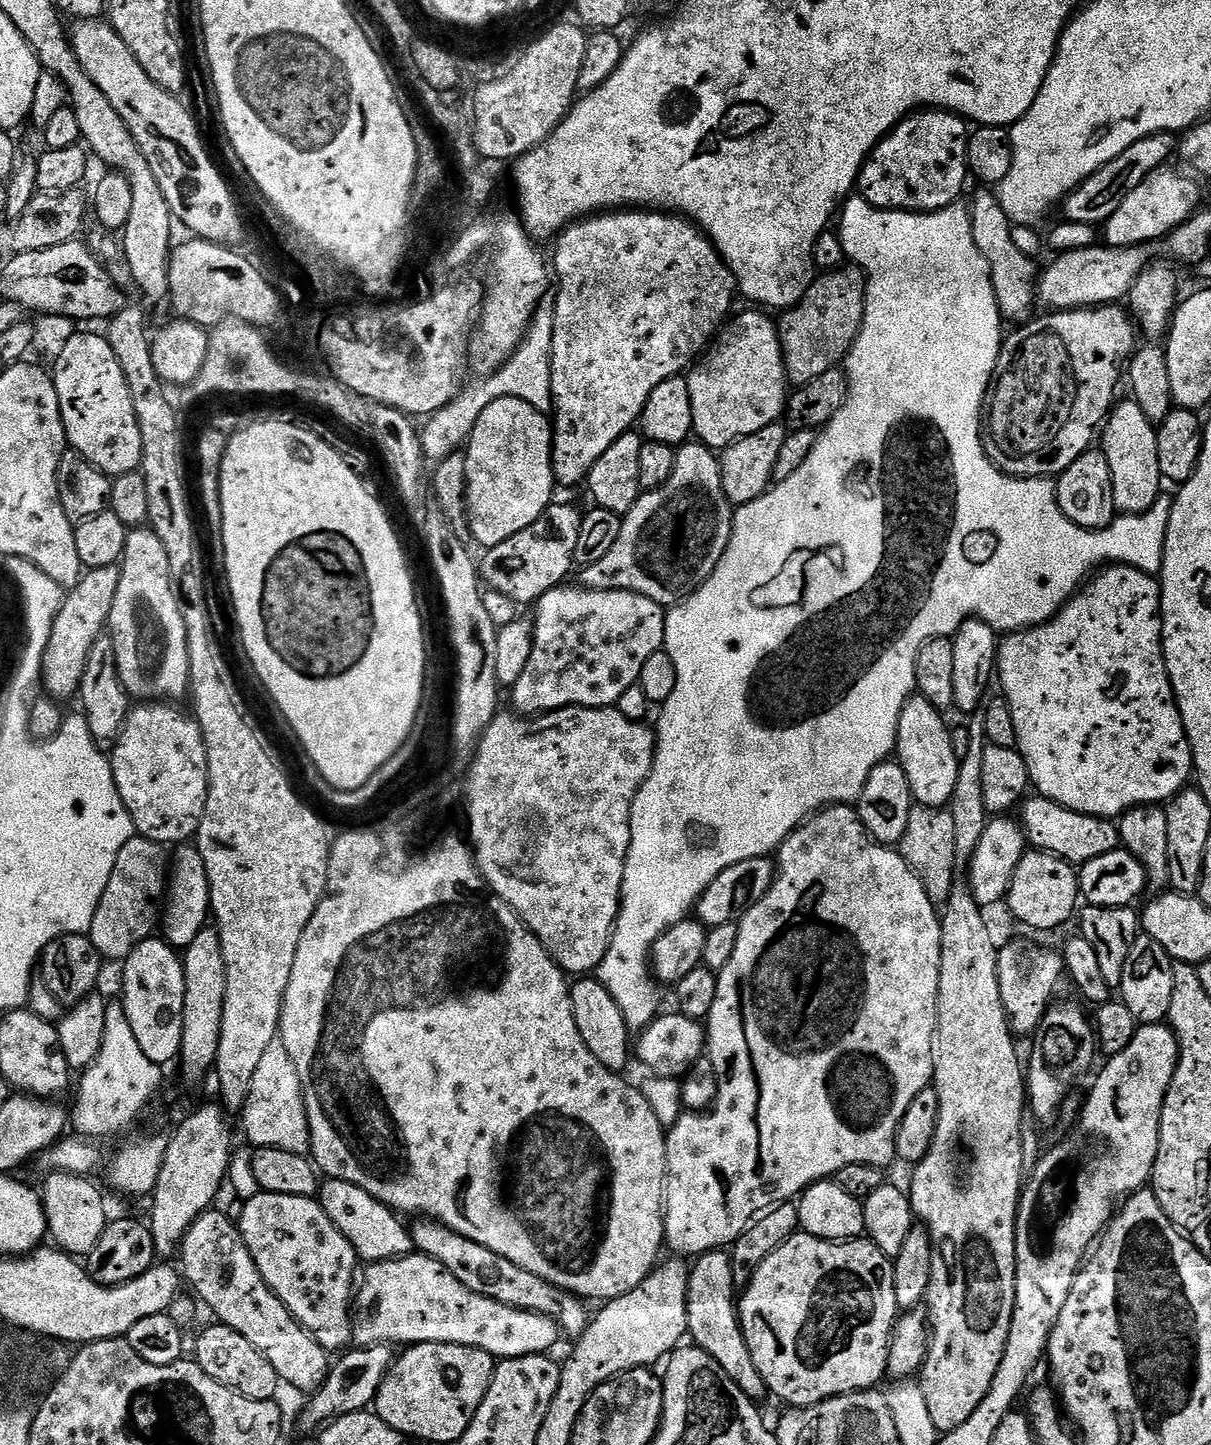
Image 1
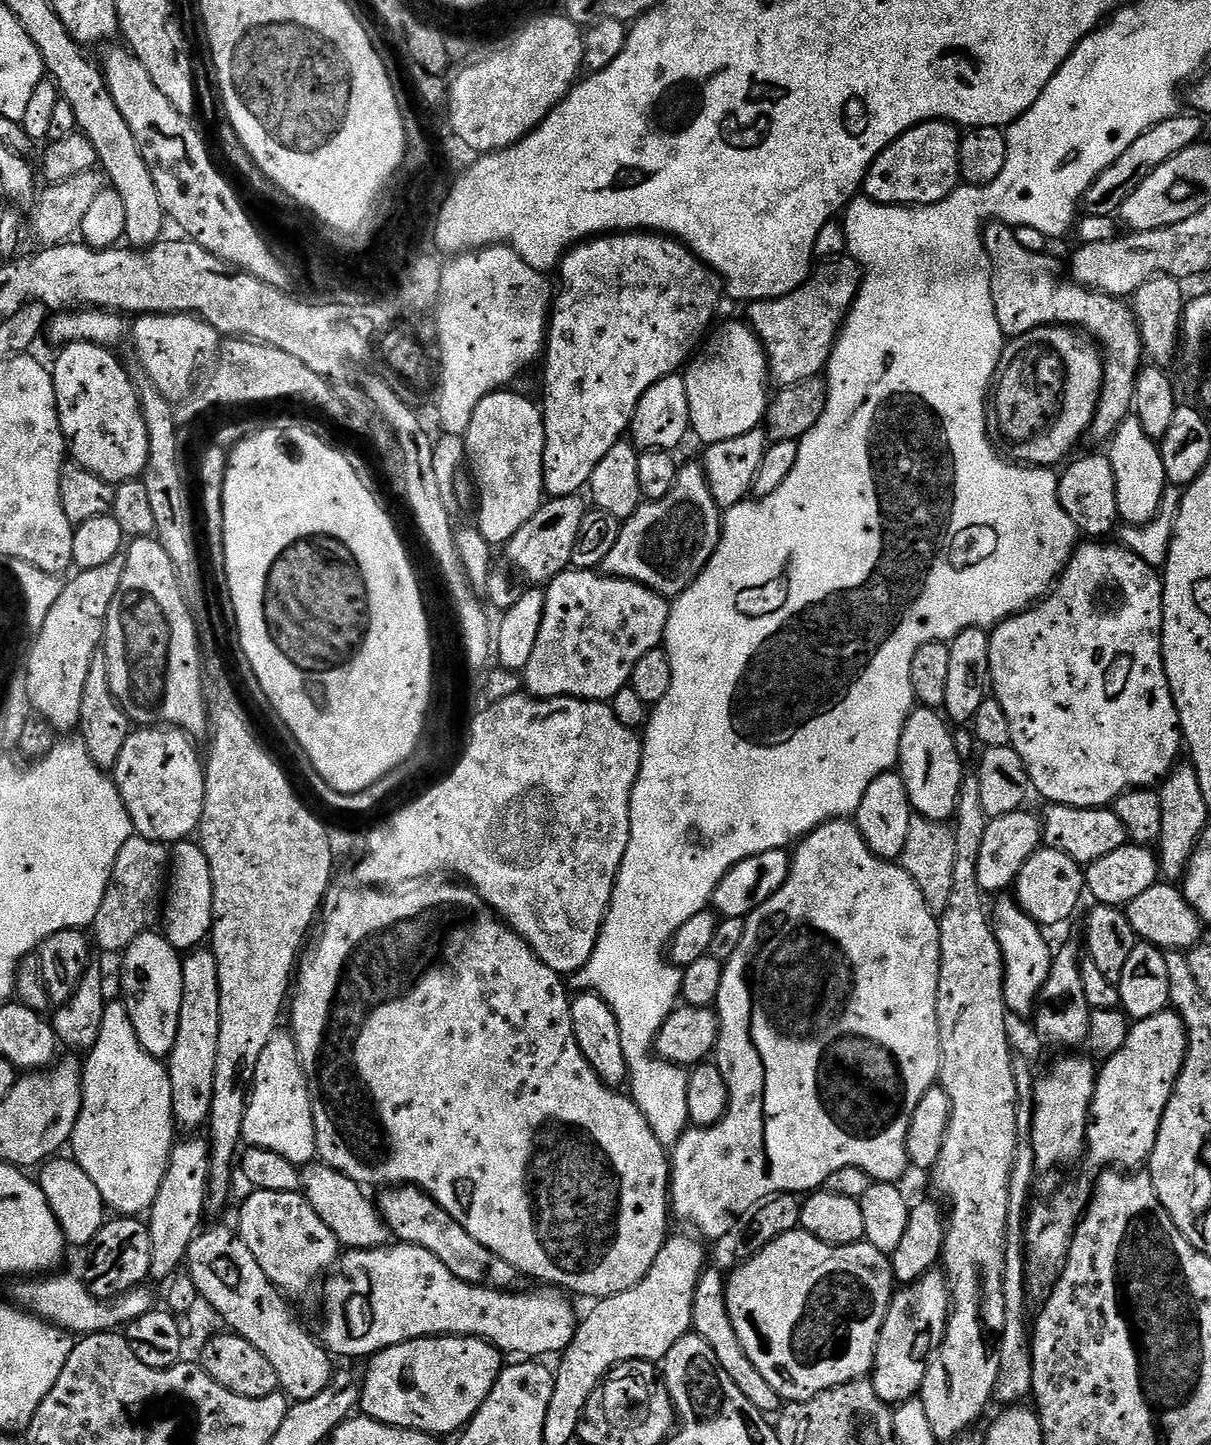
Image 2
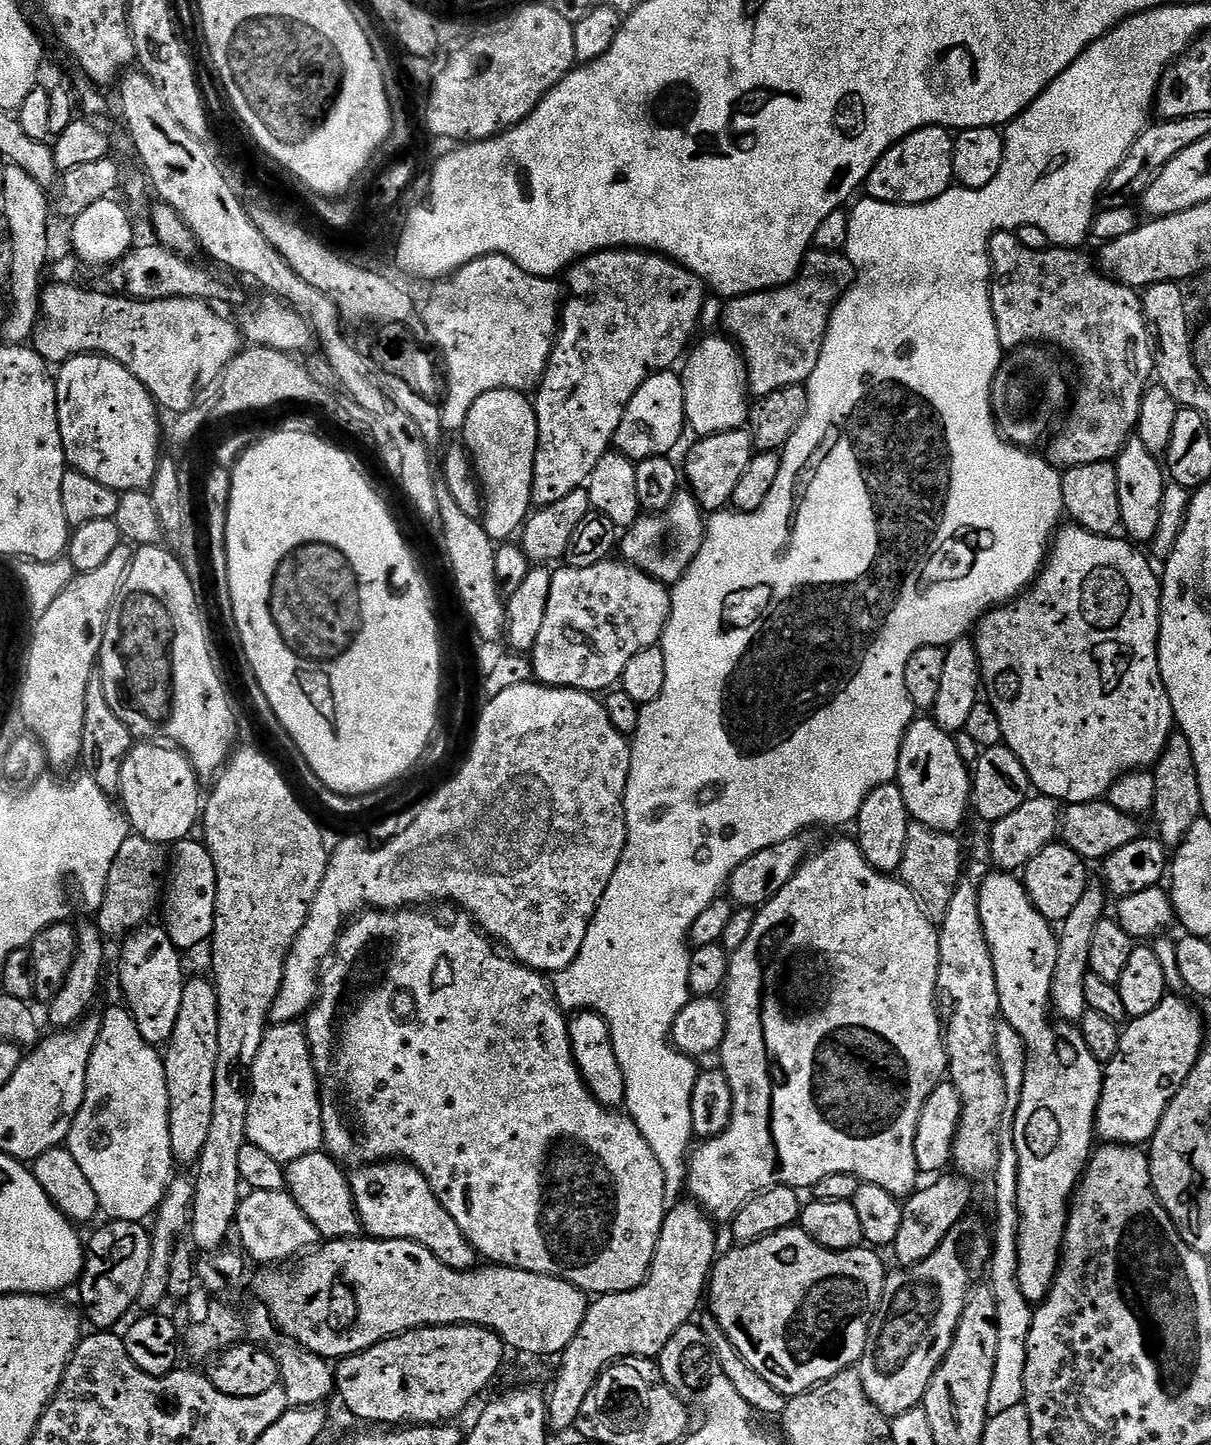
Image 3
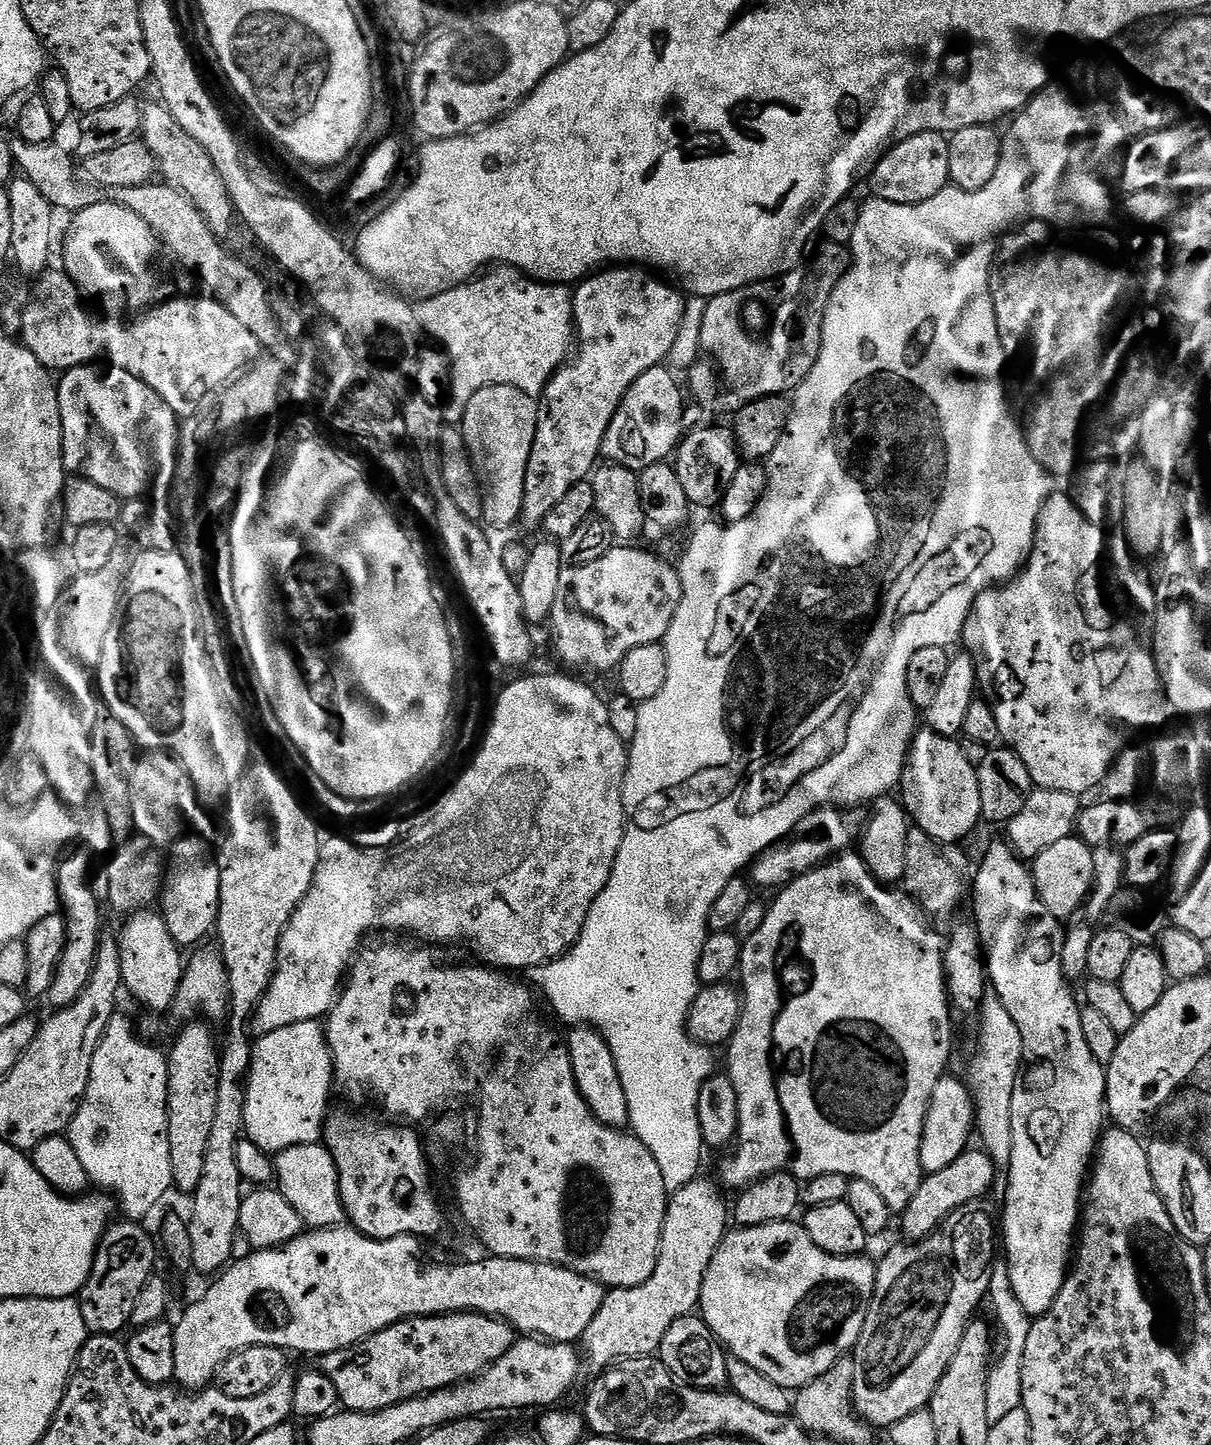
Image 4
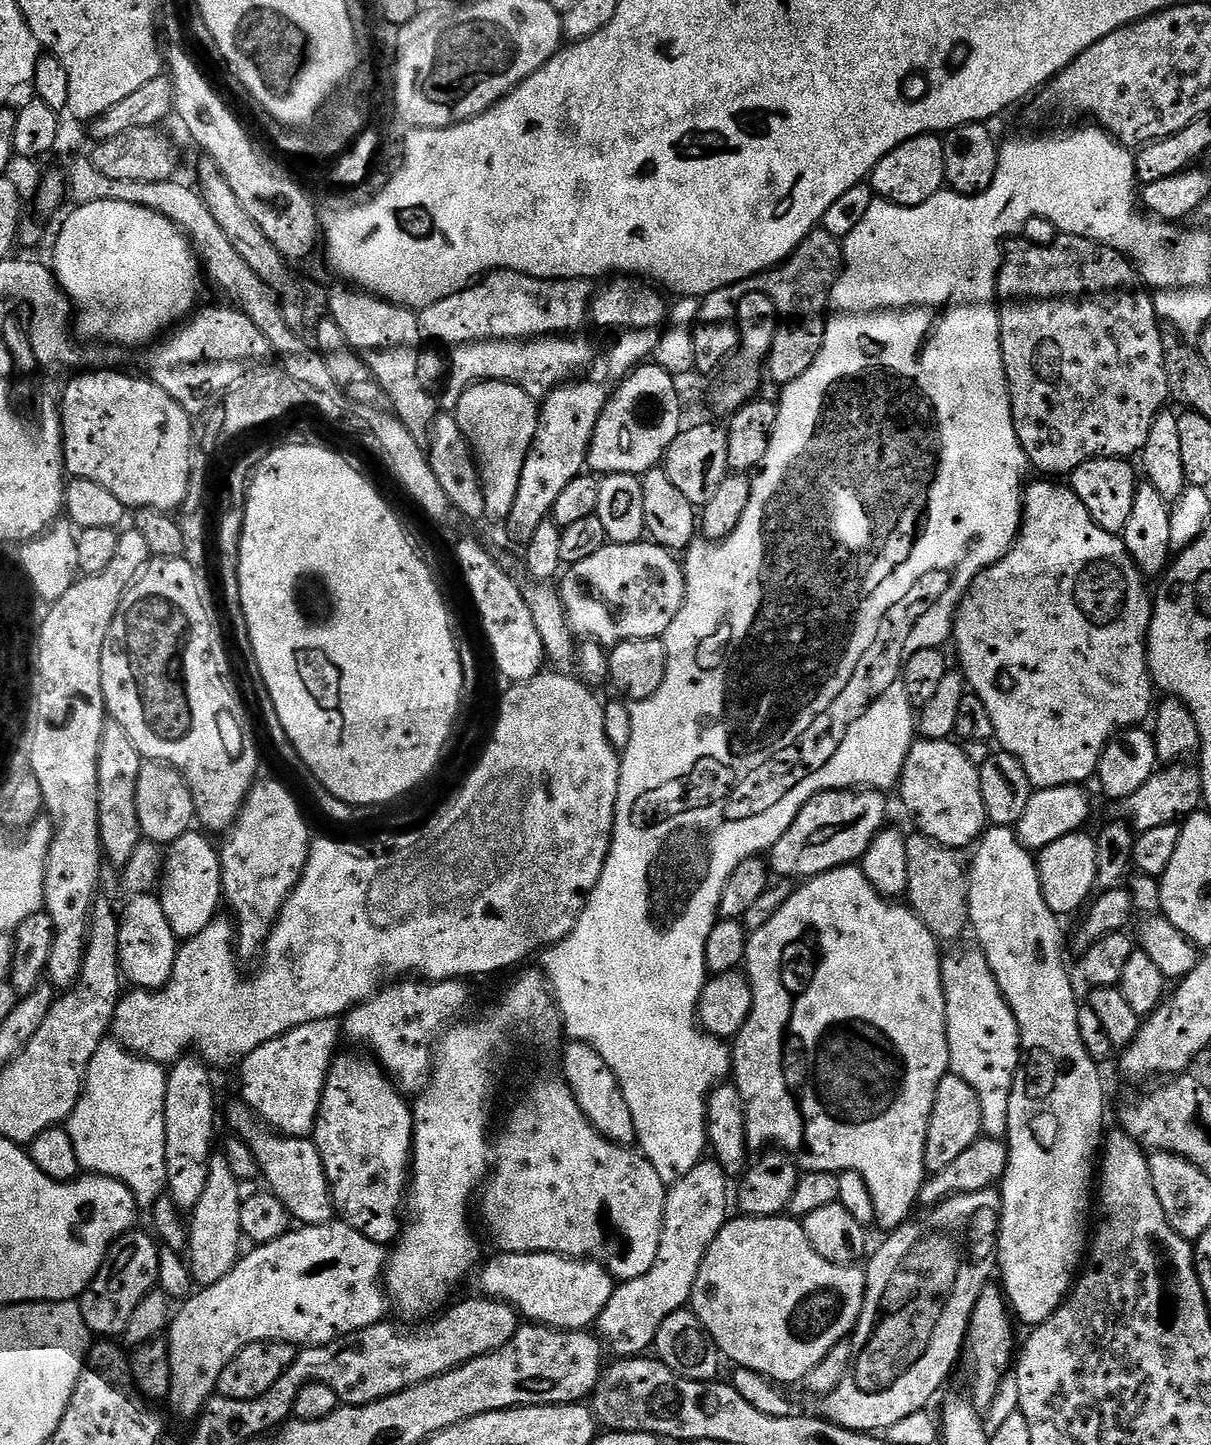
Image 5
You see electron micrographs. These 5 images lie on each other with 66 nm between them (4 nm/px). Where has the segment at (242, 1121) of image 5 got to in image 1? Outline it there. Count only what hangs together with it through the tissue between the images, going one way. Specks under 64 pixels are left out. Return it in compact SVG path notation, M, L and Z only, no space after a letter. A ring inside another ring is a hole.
M325 1179L318 1188L318 1199L322 1210L326 1210L326 1218L338 1226L342 1238L350 1242L361 1261L376 1264L380 1260L396 1260L399 1256L407 1256L413 1251L411 1231L406 1227L399 1215L388 1205L378 1202L366 1190L345 1180Z

